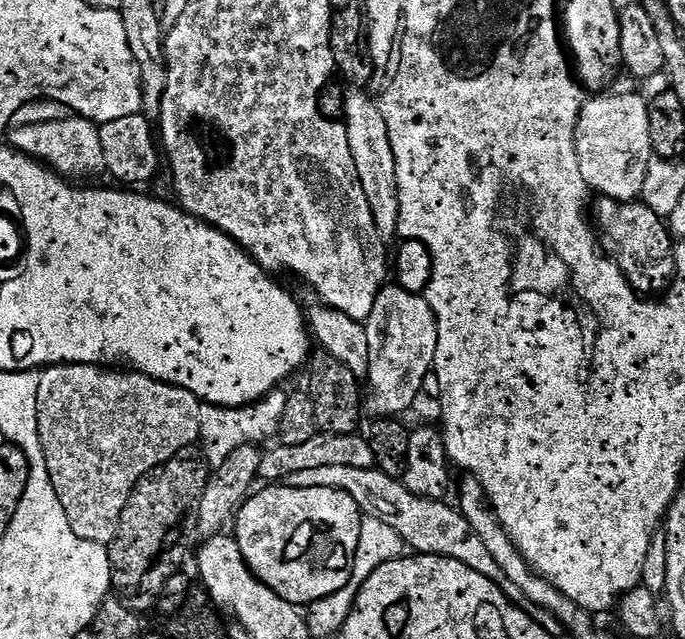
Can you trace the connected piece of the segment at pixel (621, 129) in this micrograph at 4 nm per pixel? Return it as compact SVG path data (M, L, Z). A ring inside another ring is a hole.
M620 92L600 100L600 116L581 112L576 127L576 153L582 178L593 193L631 204L641 199L647 166L654 157L650 138L649 101L636 92Z

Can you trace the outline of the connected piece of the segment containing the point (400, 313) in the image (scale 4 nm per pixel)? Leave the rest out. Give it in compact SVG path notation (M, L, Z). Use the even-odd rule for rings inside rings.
M399 286L381 288L378 298L374 298L374 310L370 310L364 324L369 343L369 370L366 384L372 389L366 392L366 408L376 418L396 418L404 412L420 396L424 383L429 383L432 363L438 350L438 326L434 310L428 305L427 299L421 293L407 292Z

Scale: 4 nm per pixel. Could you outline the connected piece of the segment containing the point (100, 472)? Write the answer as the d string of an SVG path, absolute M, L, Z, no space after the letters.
M58 364L49 366L39 373L38 386L38 434L42 442L42 454L46 458L46 470L50 474L50 482L54 482L54 490L58 494L58 502L62 502L62 510L66 510L66 518L70 522L70 530L78 534L78 538L86 538L86 542L98 542L109 545L116 536L118 522L122 518L122 510L128 501L128 495L136 488L136 484L147 472L153 472L167 460L181 455L191 444L195 445L200 438L200 406L201 401L190 390L175 388L161 380L144 376L141 372L131 370L109 370L95 364Z

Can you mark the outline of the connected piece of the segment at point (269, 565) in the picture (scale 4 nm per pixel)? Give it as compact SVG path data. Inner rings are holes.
M264 486L240 505L234 517L234 539L246 566L267 588L286 602L311 606L347 586L352 576L352 559L358 550L361 519L360 507L342 490Z

